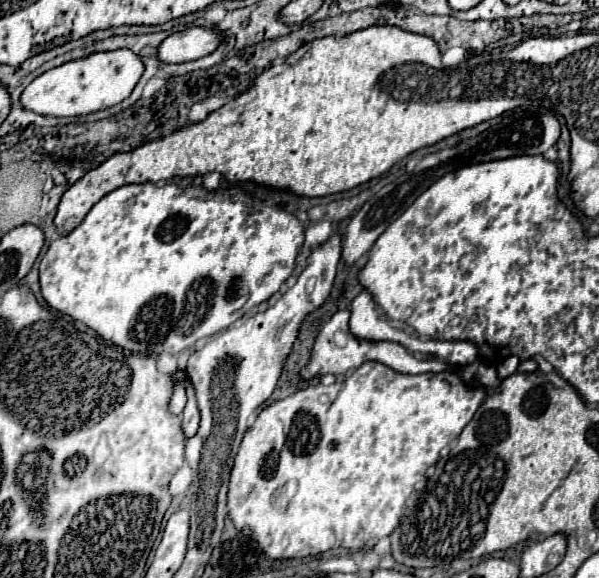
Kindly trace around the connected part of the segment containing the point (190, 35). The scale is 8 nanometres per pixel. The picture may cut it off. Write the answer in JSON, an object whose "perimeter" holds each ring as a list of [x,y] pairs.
{"perimeter":[[[186,28],[182,32],[170,34],[160,46],[158,46],[158,58],[166,64],[182,64],[198,60],[210,52],[214,52],[220,44],[222,36],[218,30],[208,28]]]}

